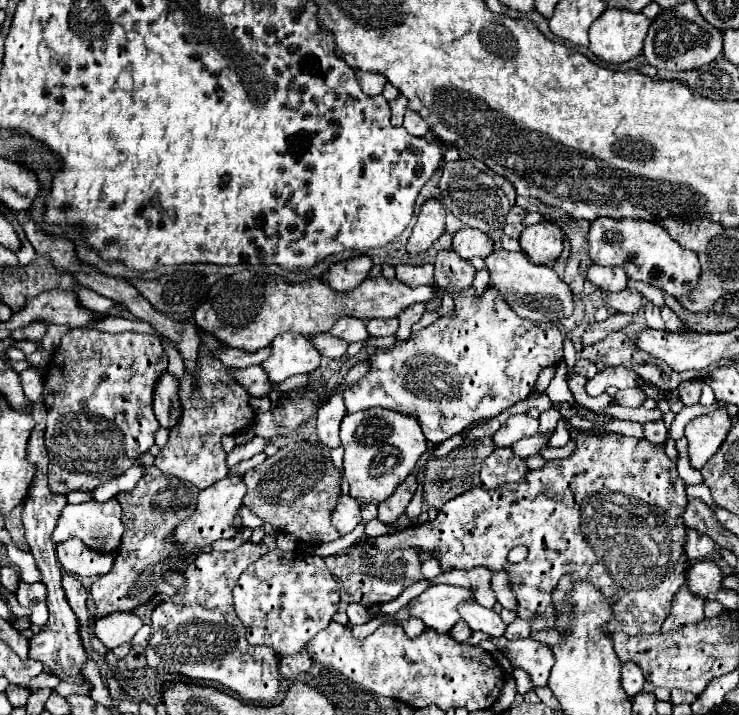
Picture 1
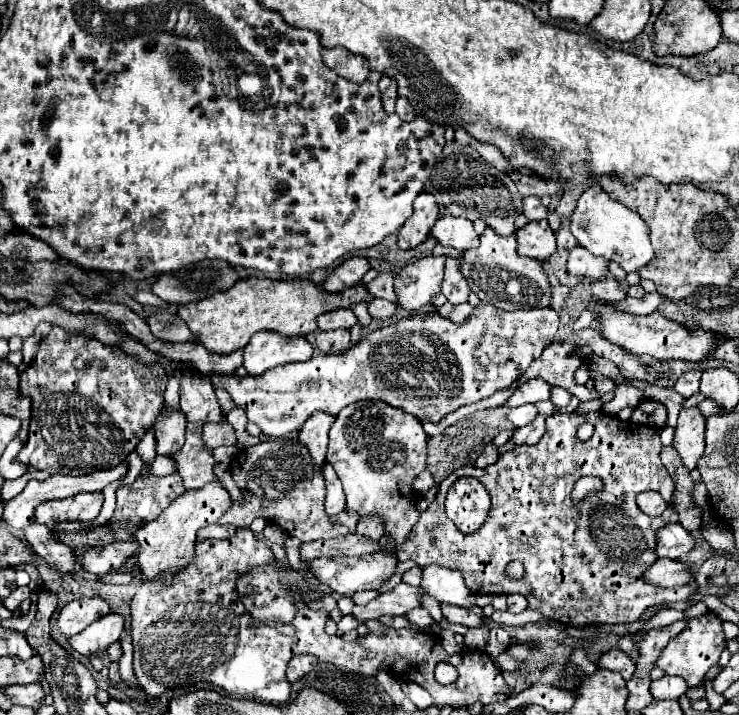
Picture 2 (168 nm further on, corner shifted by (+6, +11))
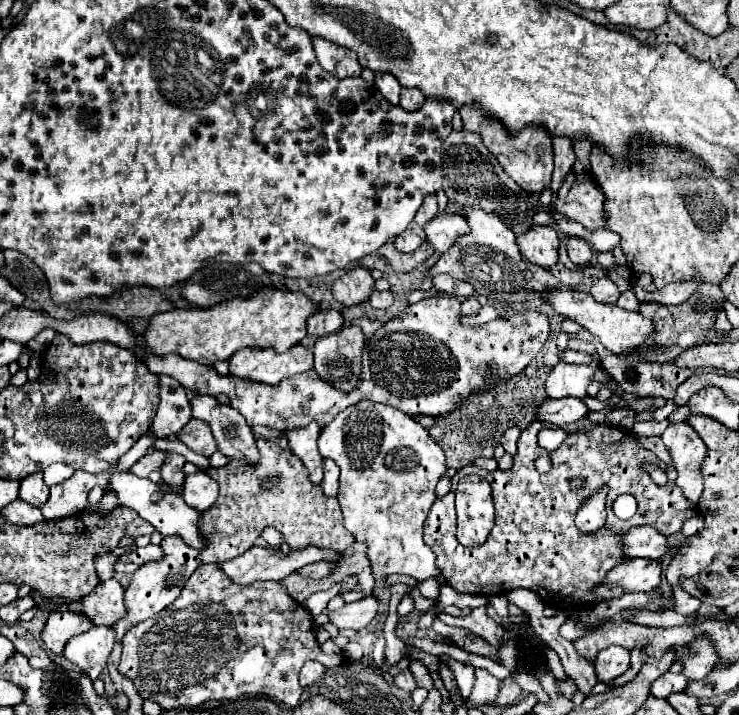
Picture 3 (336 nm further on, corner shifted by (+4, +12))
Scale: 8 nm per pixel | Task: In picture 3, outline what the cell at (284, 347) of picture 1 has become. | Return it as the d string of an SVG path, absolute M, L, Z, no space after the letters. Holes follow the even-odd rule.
M302 344L292 346L284 354L278 354L274 348L244 348L230 358L232 376L262 384L278 384L284 376L308 372L312 366L314 356Z

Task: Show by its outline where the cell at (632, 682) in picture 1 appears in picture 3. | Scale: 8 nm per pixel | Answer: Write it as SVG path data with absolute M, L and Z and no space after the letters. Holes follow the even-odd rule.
M608 646L596 654L596 676L600 682L608 682L630 668L630 650L622 646Z

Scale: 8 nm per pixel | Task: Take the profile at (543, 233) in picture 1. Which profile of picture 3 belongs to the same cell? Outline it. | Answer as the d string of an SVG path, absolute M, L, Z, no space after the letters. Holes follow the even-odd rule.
M532 226L524 236L518 236L516 244L532 264L550 268L558 262L560 234L552 226Z

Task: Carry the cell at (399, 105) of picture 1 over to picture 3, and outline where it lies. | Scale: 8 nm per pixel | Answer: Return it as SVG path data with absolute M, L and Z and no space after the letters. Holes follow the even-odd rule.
M378 72L376 74L376 80L374 80L374 84L376 84L376 88L382 92L382 96L390 102L390 104L398 104L398 96L400 96L400 82L392 76L392 74L388 74L388 72Z

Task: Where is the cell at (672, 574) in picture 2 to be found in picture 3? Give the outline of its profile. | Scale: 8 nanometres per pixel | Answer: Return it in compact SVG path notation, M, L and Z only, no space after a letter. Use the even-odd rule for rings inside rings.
M630 558L624 564L618 564L608 574L608 584L600 588L600 596L604 600L618 598L626 592L648 592L658 588L662 582L662 564L660 560L644 560L644 558Z

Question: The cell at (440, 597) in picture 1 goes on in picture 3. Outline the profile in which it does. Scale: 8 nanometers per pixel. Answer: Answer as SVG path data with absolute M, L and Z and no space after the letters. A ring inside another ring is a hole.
M368 596L364 600L344 604L340 610L330 612L328 618L338 628L360 630L360 628L366 628L378 616L378 608L380 608L380 602L374 596Z

